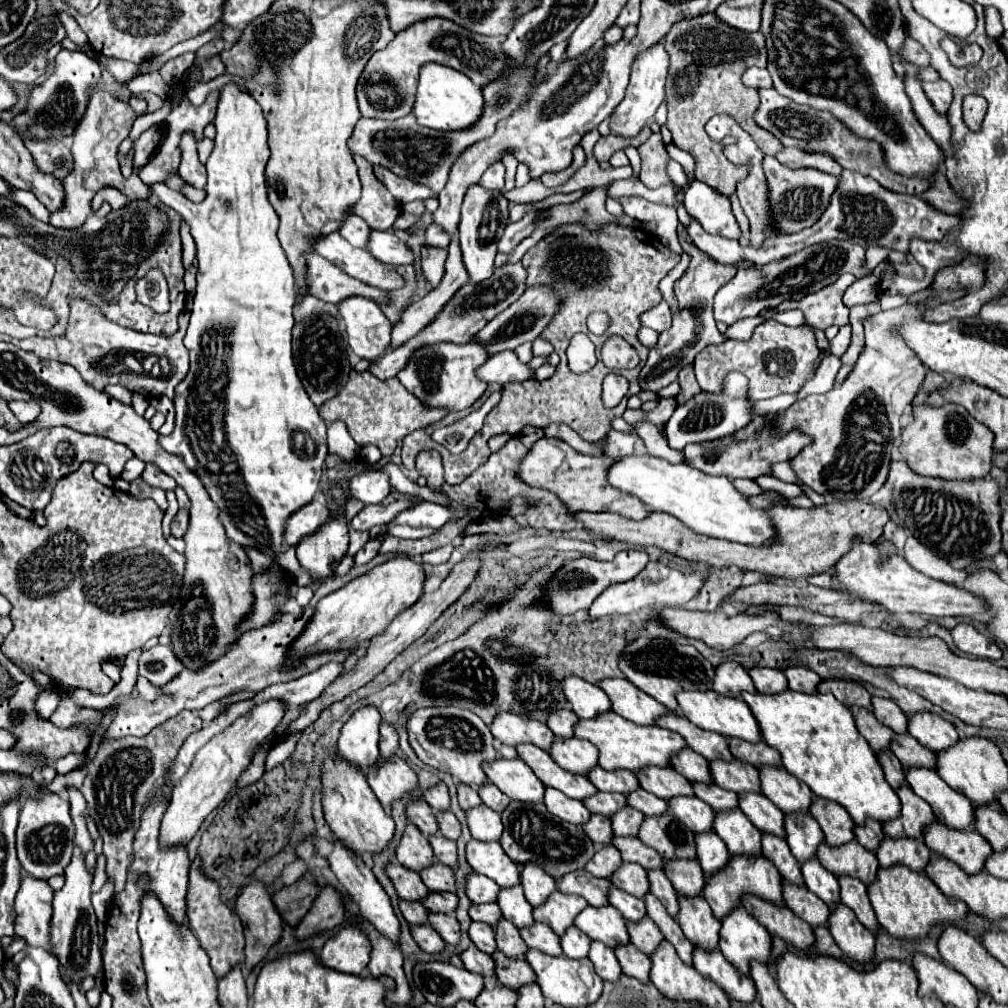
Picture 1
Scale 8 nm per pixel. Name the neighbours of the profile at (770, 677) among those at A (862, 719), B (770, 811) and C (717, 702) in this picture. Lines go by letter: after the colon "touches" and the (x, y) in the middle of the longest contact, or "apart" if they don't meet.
A: apart
B: apart
C: apart

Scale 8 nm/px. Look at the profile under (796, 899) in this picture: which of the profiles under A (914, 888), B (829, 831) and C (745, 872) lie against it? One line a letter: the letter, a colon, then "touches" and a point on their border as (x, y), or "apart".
A: apart
B: apart
C: touches (781, 891)

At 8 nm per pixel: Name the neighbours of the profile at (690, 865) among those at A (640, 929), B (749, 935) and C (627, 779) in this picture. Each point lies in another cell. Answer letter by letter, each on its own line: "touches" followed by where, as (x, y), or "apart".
A: apart
B: apart
C: apart

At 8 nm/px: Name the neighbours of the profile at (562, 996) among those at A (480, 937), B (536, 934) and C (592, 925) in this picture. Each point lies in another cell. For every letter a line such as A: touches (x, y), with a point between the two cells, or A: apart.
A: apart
B: touches (544, 951)
C: apart

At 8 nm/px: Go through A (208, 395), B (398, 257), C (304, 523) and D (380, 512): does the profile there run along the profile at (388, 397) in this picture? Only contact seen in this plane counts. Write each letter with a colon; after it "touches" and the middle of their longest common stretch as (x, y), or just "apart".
A: touches (321, 416)
B: apart
C: apart
D: apart

